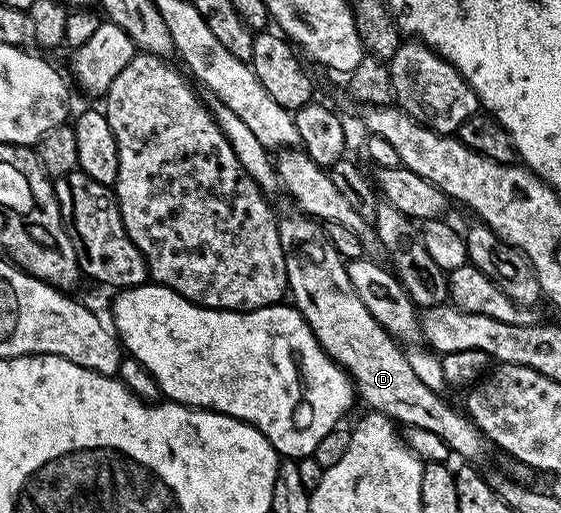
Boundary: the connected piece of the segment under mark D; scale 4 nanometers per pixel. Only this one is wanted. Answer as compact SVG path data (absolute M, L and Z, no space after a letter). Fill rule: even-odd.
M293 211L289 217L280 217L276 222L276 230L280 236L280 242L284 248L284 262L286 263L286 279L288 280L288 293L294 308L306 319L314 339L326 351L326 355L334 364L340 366L349 377L352 378L354 393L368 404L367 408L374 413L381 413L401 426L413 425L414 427L426 427L426 431L434 431L434 435L442 438L453 454L456 453L468 463L480 463L490 450L489 442L481 433L471 418L461 410L455 409L450 402L439 392L431 390L422 383L418 376L414 375L409 360L401 344L380 326L374 319L374 315L366 309L358 297L354 285L350 283L347 274L345 259L338 251L334 251L334 243L330 243L327 228L317 218L310 217L306 213Z

